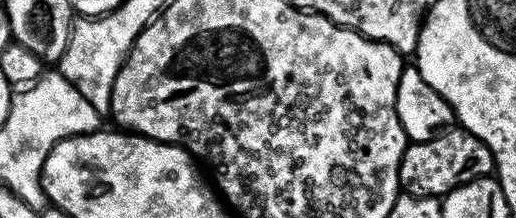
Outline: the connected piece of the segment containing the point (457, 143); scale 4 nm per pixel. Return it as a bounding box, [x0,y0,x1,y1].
[400,126,494,198]

